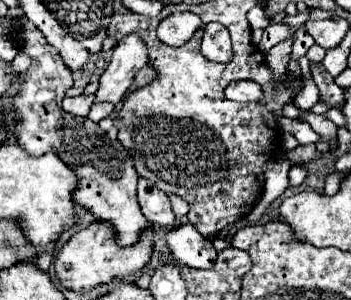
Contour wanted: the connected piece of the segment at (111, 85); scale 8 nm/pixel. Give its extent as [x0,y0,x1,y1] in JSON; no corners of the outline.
[95,35,147,105]

